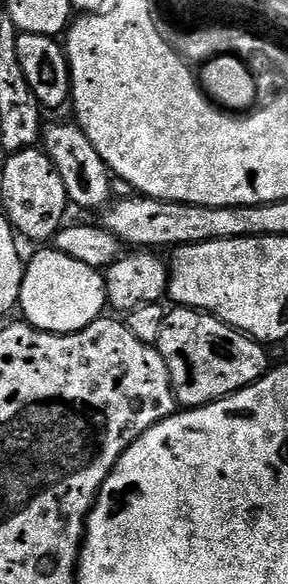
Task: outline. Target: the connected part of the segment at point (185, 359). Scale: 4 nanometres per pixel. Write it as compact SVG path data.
M170 307L163 318L163 334L159 334L155 347L163 362L167 362L173 393L185 410L204 408L253 384L265 375L271 364L264 343L196 308Z

